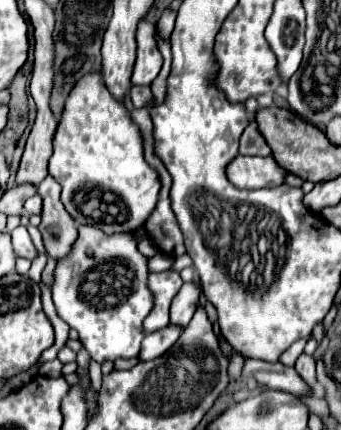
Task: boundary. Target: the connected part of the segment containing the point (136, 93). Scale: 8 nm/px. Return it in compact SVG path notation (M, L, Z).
M131 87L131 101L133 105L139 109L139 107L145 107L151 99L151 89L149 87Z

